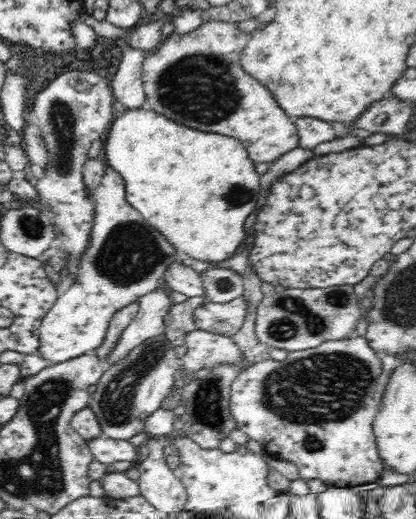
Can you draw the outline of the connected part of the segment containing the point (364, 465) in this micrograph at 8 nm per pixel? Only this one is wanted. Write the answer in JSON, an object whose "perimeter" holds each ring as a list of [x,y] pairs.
{"perimeter":[[[352,336],[349,339],[324,341],[317,348],[288,353],[288,357],[283,362],[276,362],[266,356],[262,363],[240,371],[231,386],[230,413],[232,413],[232,418],[236,419],[237,428],[245,432],[250,439],[260,442],[269,456],[276,459],[279,458],[280,460],[288,460],[288,462],[296,464],[300,478],[304,480],[320,478],[328,487],[338,488],[370,484],[370,482],[377,482],[378,478],[382,476],[382,470],[385,468],[383,460],[381,460],[380,455],[377,453],[376,437],[373,433],[374,418],[376,418],[379,410],[379,403],[374,398],[380,394],[382,379],[382,362],[376,356],[376,353],[372,351],[370,344],[368,344],[364,336]]]}

